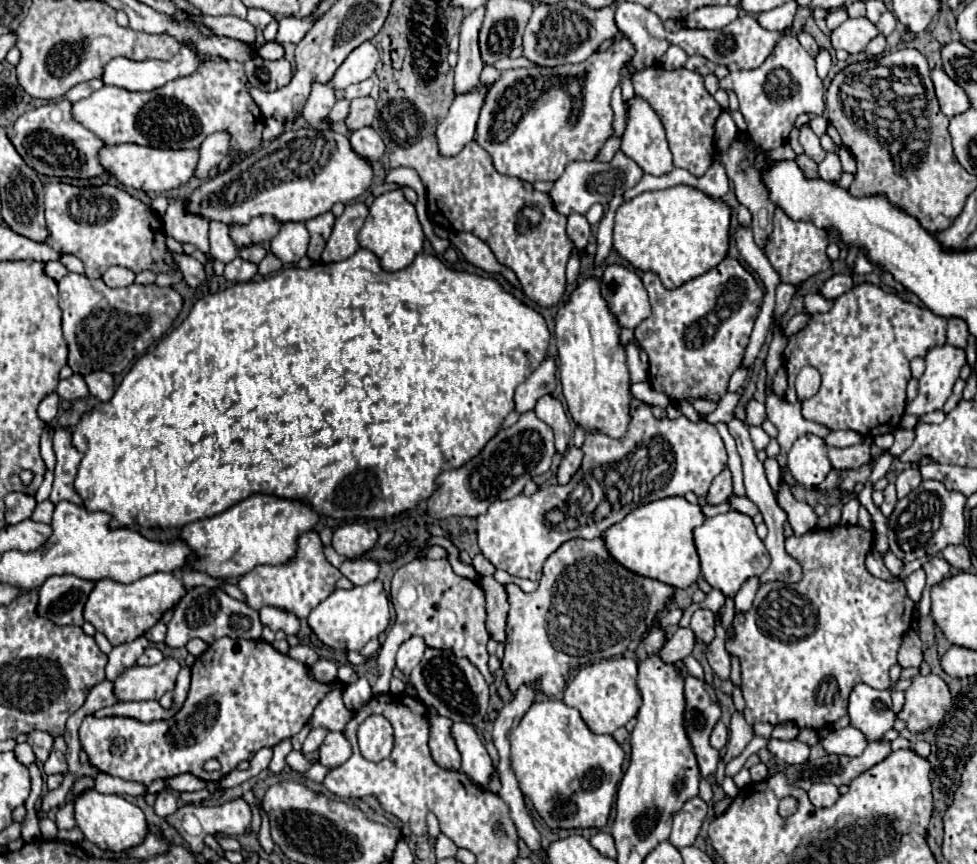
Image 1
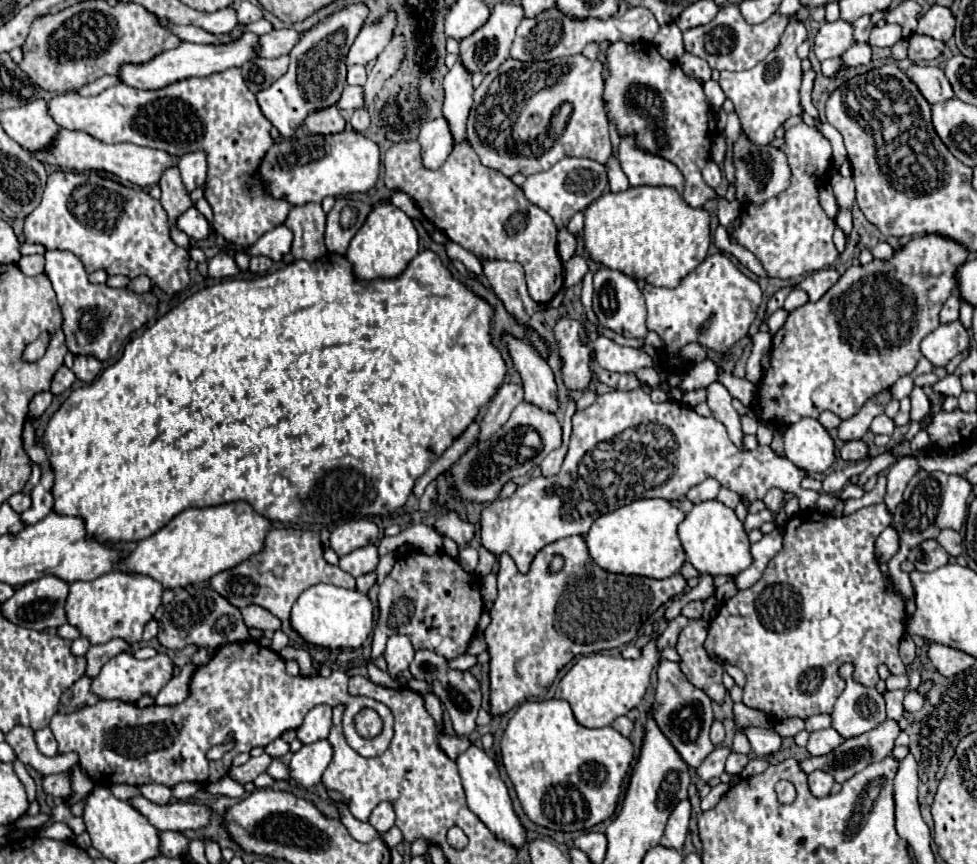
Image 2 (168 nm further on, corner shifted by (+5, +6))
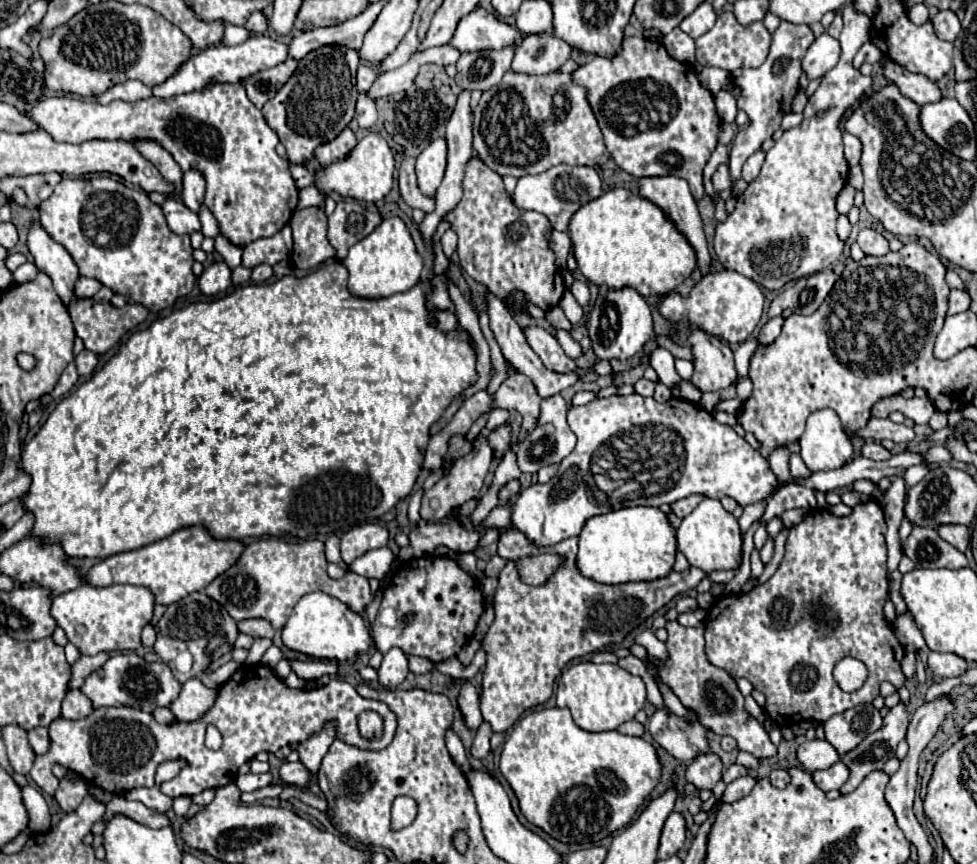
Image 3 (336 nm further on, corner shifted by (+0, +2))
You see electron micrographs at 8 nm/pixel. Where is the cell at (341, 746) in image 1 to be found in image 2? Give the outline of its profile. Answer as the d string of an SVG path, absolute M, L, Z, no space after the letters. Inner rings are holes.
M318 740L314 744L302 746L288 762L290 778L302 784L304 788L310 788L320 782L330 760L332 760L332 748L328 740Z

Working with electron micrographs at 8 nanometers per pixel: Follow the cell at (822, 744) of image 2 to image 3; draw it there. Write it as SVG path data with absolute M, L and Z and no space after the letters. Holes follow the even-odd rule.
M817 738L807 740L797 748L797 760L809 772L825 770L833 766L835 762L839 762L839 758L841 758L839 752L827 740L817 740Z

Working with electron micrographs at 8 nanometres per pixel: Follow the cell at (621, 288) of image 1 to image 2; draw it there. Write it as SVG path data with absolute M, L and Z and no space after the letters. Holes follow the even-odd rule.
M600 268L594 274L594 298L592 298L592 308L594 314L600 322L600 326L618 332L626 338L644 338L648 334L646 328L646 304L644 304L644 296L638 288L638 284L634 282L634 278L618 272L618 270L610 270L610 268Z

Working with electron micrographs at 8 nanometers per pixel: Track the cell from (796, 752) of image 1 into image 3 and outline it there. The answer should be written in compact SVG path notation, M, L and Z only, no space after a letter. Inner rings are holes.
M667 622L665 628L669 632L669 662L665 666L659 666L661 680L679 696L685 708L693 710L699 716L705 728L721 736L733 736L739 750L745 750L755 758L773 758L777 754L777 746L769 740L767 730L743 710L743 696L737 690L735 680L725 670L719 670L717 666L711 666L711 662L707 662L703 628L685 628L679 622Z

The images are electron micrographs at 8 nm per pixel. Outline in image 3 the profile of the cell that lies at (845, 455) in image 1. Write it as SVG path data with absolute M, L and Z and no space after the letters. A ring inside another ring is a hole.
M867 442L867 444L861 448L861 456L871 458L871 460L887 460L887 458L891 456L891 452L885 450L879 442Z

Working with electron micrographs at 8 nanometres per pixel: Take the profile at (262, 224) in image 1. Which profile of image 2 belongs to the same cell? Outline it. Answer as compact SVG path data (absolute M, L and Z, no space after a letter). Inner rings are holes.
M230 68L226 72L218 72L206 78L186 78L162 90L136 90L132 86L118 84L94 98L84 98L78 92L66 92L48 100L48 114L60 128L82 130L106 144L132 142L138 146L164 150L170 156L178 158L188 152L202 150L208 160L204 198L214 210L216 232L224 236L230 244L246 248L252 246L262 234L284 224L292 208L286 198L270 198L270 194L262 190L262 182L258 182L258 162L262 162L266 150L270 150L270 146L274 144L270 136L272 124L262 114L256 96L246 88L240 68Z

